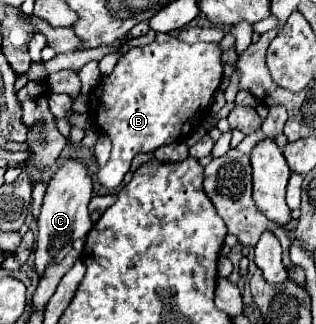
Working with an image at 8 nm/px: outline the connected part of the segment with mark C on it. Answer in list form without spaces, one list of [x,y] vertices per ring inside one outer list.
[[[66,160],[54,174],[38,216],[38,240],[34,250],[34,256],[36,256],[34,268],[38,276],[44,276],[50,264],[58,264],[60,260],[64,260],[64,256],[72,250],[72,240],[86,238],[86,234],[92,230],[94,224],[88,212],[90,198],[92,198],[92,180],[84,164],[78,160]]]

